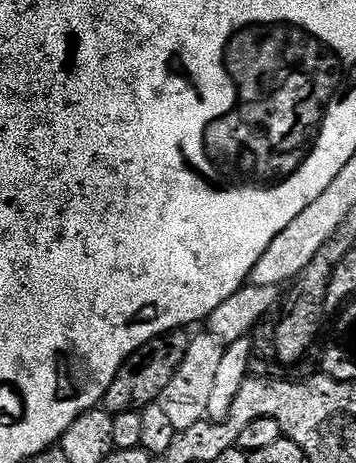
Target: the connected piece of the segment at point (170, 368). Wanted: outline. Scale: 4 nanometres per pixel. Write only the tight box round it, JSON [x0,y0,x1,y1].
[102,328,190,415]

